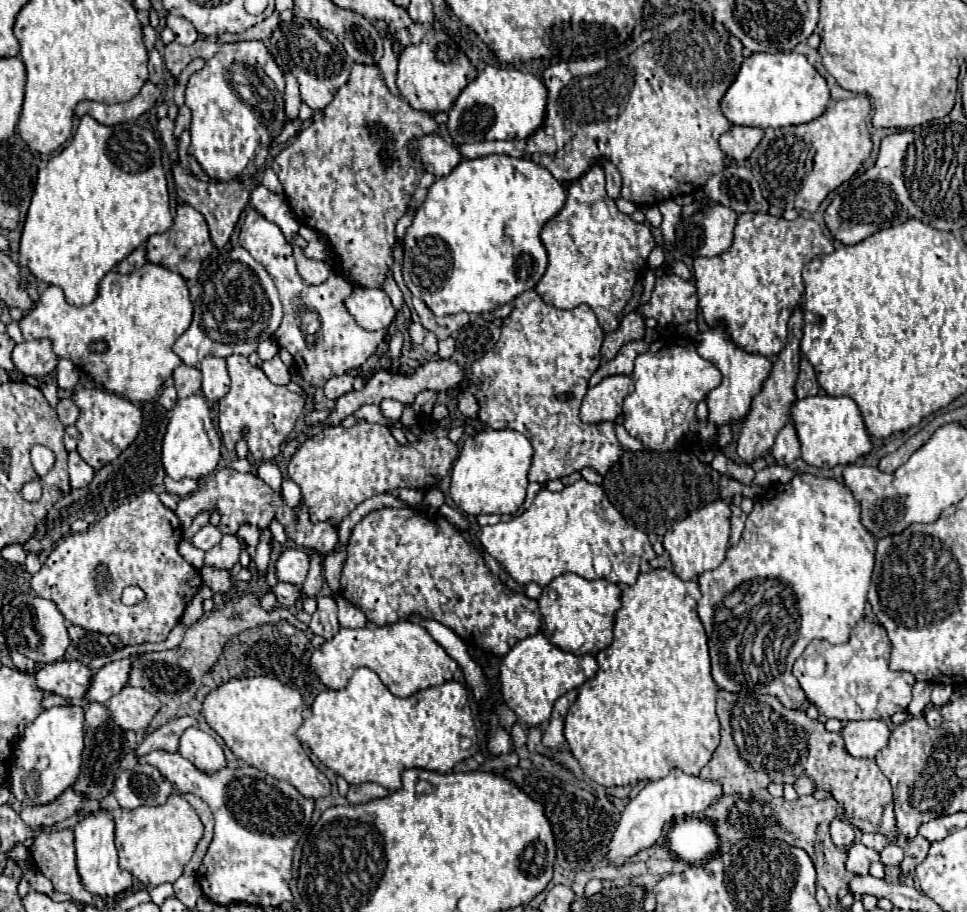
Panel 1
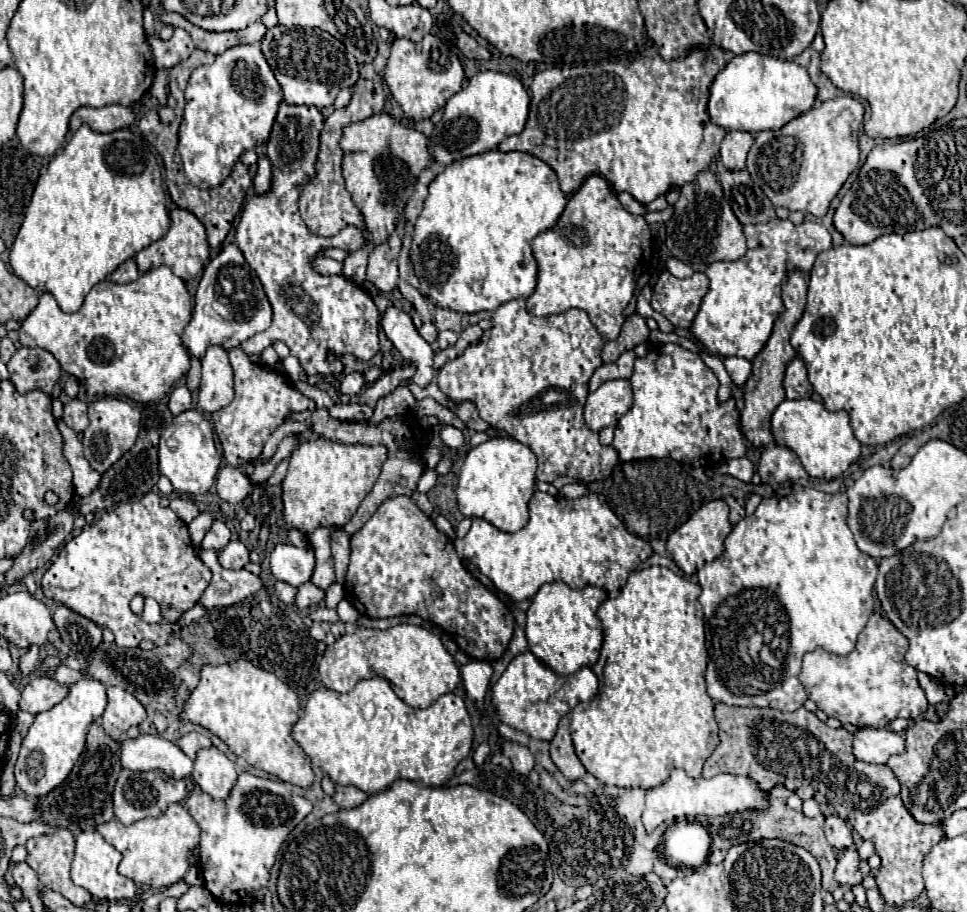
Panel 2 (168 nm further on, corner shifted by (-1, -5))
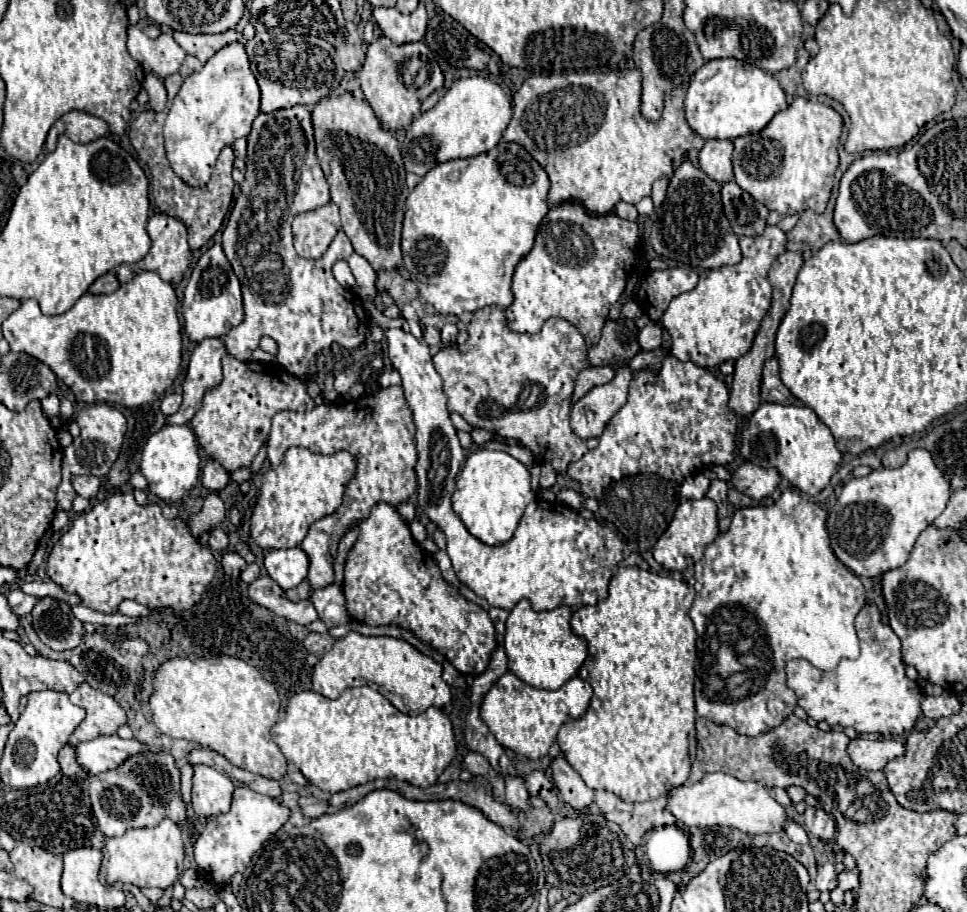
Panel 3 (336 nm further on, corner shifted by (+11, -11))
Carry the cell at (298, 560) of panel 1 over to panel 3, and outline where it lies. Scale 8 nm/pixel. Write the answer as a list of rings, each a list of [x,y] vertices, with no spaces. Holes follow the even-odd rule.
[[[301,548],[289,550],[271,550],[265,556],[267,574],[283,588],[295,588],[305,576],[309,568],[309,558]]]

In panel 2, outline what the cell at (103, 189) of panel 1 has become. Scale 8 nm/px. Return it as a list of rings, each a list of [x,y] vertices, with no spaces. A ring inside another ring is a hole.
[[[83,124],[69,144],[49,162],[47,172],[39,176],[23,224],[15,236],[9,264],[13,274],[35,292],[51,292],[63,312],[77,312],[83,298],[97,282],[105,280],[119,264],[133,258],[167,232],[169,214],[165,208],[161,168],[149,144],[129,128],[99,134]]]

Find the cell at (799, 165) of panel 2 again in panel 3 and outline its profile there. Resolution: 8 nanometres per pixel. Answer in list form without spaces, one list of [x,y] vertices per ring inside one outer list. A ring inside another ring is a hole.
[[[795,98],[789,108],[777,112],[761,132],[733,142],[735,182],[757,202],[783,216],[801,214],[805,210],[821,214],[829,202],[833,174],[839,166],[837,146],[841,130],[843,118],[837,110],[807,98]]]

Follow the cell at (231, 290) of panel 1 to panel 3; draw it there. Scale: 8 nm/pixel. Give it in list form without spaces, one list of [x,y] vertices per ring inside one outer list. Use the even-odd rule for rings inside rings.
[[[213,244],[195,264],[191,278],[185,286],[181,312],[185,322],[185,334],[195,344],[205,338],[223,338],[233,326],[239,326],[243,322],[245,312],[241,300],[241,284],[239,278],[233,274],[233,268],[221,250],[221,244]]]

